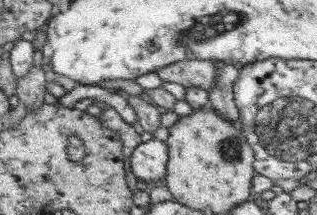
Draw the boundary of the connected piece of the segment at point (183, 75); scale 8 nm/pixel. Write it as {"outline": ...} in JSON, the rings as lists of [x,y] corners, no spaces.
{"outline":[[[182,60],[174,62],[166,68],[156,70],[162,81],[176,82],[183,87],[198,86],[204,88],[209,93],[218,84],[218,67],[214,61],[209,60]]]}

